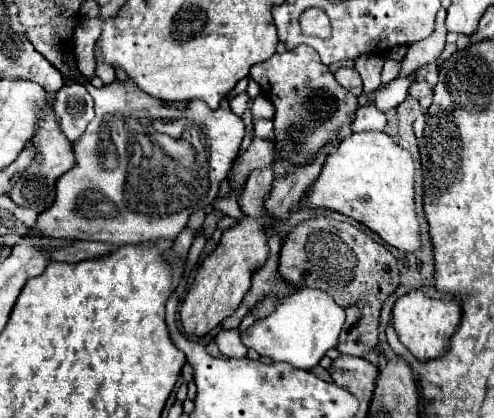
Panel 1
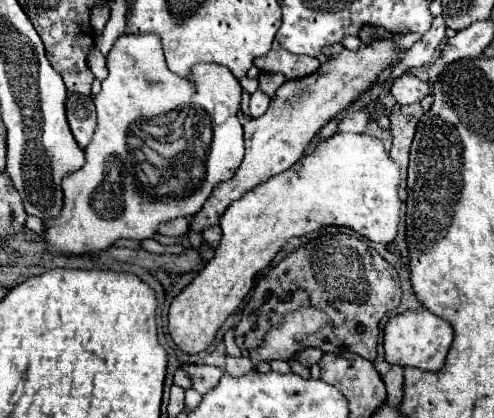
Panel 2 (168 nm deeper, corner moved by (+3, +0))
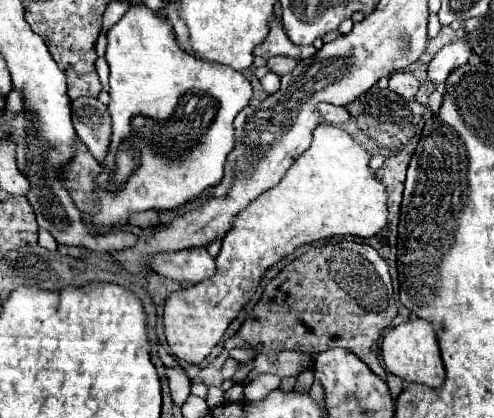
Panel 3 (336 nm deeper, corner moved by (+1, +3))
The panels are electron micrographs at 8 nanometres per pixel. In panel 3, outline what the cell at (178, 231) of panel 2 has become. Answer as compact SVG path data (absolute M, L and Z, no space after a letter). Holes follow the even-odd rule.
M147 211L147 213L141 213L141 215L133 215L131 223L139 225L139 227L155 227L157 219L159 219L157 211Z

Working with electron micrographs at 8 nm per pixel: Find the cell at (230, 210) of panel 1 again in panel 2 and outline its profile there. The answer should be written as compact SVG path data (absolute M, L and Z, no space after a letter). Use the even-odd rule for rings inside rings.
M393 34L383 40L375 40L369 46L363 46L355 52L343 50L341 54L333 54L327 58L325 64L315 74L307 74L299 80L283 82L271 104L269 110L259 118L245 118L245 114L239 112L239 122L245 130L245 158L241 166L237 168L235 176L227 182L221 182L211 198L205 202L203 210L193 216L193 222L189 224L189 232L203 232L215 224L219 224L221 214L227 210L227 206L239 198L243 198L249 190L255 186L267 182L271 176L291 168L311 146L311 138L315 138L315 132L319 132L331 118L335 118L341 110L349 106L351 100L359 98L359 94L367 92L375 82L377 76L387 68L399 62L401 54L395 48L395 38L403 34Z

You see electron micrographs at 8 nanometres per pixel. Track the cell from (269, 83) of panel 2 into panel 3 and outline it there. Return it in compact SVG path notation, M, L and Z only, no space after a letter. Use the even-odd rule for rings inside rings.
M284 56L271 57L267 60L269 69L276 73L279 77L290 73L297 66L298 61Z

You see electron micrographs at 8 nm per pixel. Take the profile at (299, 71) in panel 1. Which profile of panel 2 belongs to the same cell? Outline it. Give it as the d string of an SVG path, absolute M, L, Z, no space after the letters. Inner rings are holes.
M271 50L263 58L255 58L255 66L261 72L281 72L287 80L291 80L315 72L321 64L313 56L295 56L287 50Z

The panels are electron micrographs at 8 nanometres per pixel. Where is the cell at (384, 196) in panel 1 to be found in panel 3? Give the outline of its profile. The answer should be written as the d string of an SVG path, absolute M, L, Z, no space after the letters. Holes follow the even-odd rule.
M321 123L313 131L311 147L297 157L297 163L289 167L283 179L273 189L267 189L257 199L253 199L235 217L233 227L223 239L221 253L215 259L217 261L215 277L209 277L187 289L179 289L167 297L163 325L165 325L165 337L171 347L171 353L187 363L199 365L211 353L211 349L221 341L229 323L239 315L245 303L255 295L261 275L269 267L273 267L279 259L293 253L295 247L323 239L323 237L331 237L331 235L355 235L355 237L365 239L385 229L389 225L387 187L371 171L369 161L371 161L371 153L359 141L355 141L347 131L339 127L331 127L329 123Z

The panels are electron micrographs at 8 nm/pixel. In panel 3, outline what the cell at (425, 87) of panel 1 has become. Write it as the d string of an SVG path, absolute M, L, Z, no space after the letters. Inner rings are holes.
M407 71L393 73L389 77L389 89L395 91L397 95L405 97L405 99L413 99L415 93L417 93L417 89L419 89L419 85L421 85L419 79L413 73L407 73Z

